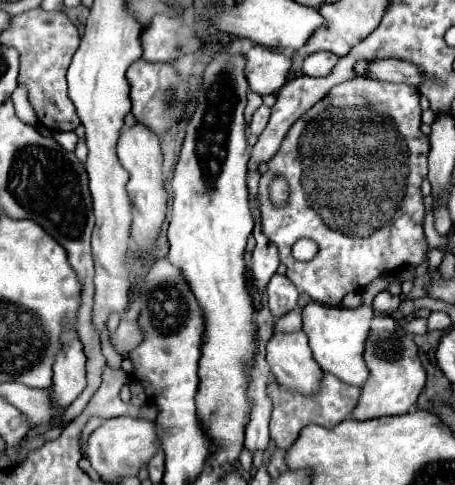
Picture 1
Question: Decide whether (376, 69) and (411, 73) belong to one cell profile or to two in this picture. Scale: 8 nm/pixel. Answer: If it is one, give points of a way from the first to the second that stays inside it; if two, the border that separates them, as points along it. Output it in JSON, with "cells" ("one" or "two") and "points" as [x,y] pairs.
{"cells":"one","points":[[390,68]]}

